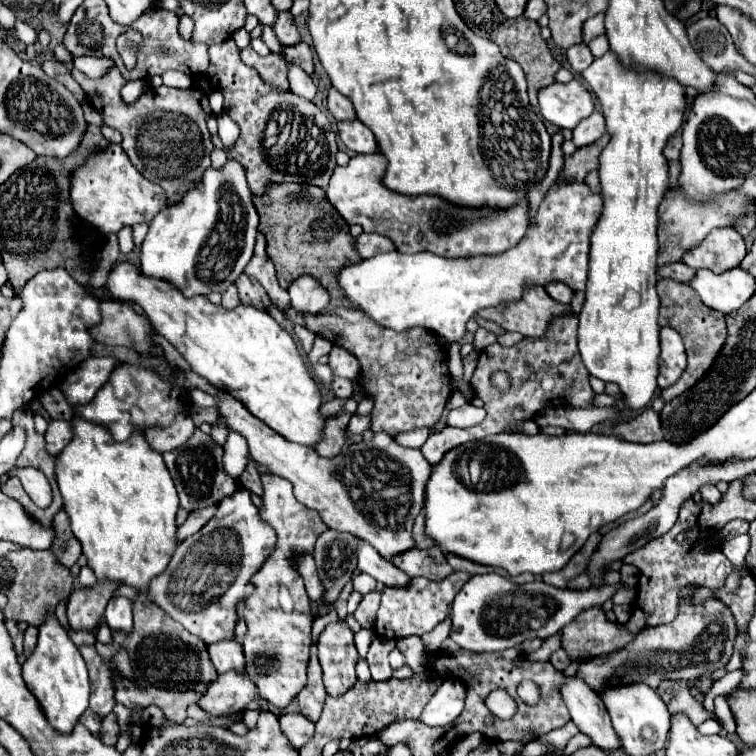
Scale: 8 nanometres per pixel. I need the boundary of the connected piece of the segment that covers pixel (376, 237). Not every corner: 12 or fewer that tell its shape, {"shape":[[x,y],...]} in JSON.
{"shape":[[362,232],[356,250],[362,258],[394,250],[382,234]]}

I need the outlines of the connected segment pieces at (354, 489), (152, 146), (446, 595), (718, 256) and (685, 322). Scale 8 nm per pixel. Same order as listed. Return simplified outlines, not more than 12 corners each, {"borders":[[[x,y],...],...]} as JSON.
{"borders":[[[232,396],[226,424],[328,528],[414,548],[432,466],[378,432],[324,458]],[[110,68],[74,80],[130,162],[180,200],[210,166],[200,88],[136,102]],[[470,574],[386,586],[376,636],[422,636],[446,618]],[[734,228],[712,230],[682,262],[724,272],[740,264],[746,244]],[[658,282],[658,322],[678,330],[688,356],[676,398],[712,366],[726,340],[722,312],[688,284]]]}

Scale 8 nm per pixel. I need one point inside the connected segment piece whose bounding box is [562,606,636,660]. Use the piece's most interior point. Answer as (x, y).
(590, 632)

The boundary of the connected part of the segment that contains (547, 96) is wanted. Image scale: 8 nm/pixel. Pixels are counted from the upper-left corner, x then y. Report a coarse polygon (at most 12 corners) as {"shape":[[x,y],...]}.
{"shape":[[578,80],[538,90],[540,114],[574,128],[594,110]]}

